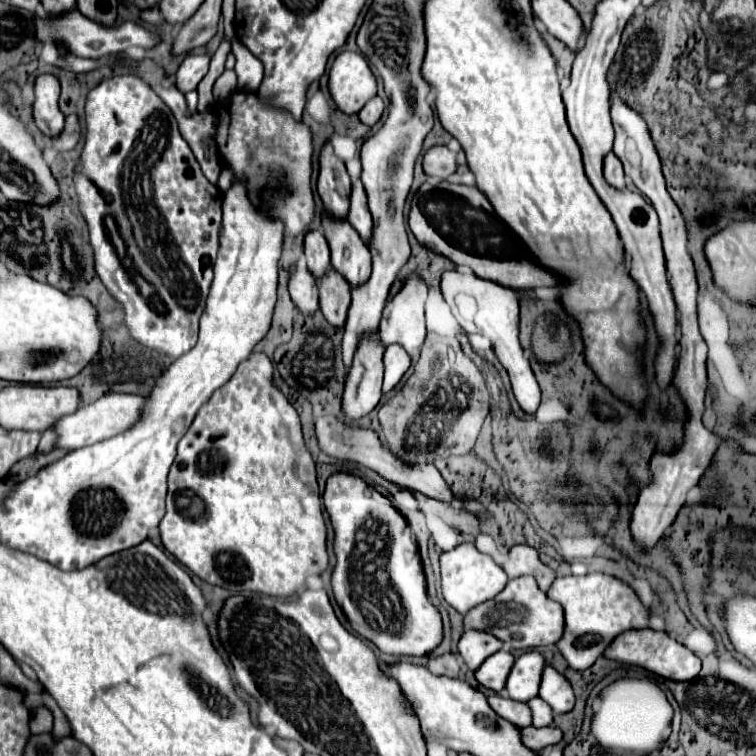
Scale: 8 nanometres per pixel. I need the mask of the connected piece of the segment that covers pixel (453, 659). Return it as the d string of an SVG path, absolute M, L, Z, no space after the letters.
M445 654L445 656L433 656L427 664L427 668L435 676L449 676L449 678L459 678L459 660L455 654Z

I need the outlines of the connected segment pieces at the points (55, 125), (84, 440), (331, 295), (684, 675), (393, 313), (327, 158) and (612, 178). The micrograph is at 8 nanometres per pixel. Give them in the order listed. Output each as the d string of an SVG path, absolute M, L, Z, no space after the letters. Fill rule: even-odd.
M43 74L35 82L35 106L33 106L33 116L37 128L49 136L57 138L63 128L65 128L65 116L61 114L57 100L59 100L59 82L51 74Z
M107 394L107 396L99 398L93 404L81 406L75 414L69 414L69 416L61 418L53 426L53 430L59 434L57 448L83 448L83 446L91 446L95 442L107 440L111 436L117 436L123 430L129 430L141 418L145 404L147 404L145 396L137 396L137 394Z
M329 268L325 276L319 280L319 306L325 318L333 324L343 328L347 310L351 304L351 286L349 282L337 274L337 270Z
M651 628L645 630L629 630L623 632L613 640L609 650L605 650L605 656L611 660L619 660L625 664L643 666L645 670L651 670L663 678L671 680L693 680L701 670L701 660L687 650L683 644L679 644L675 638L671 638L667 632L657 632Z
M409 274L401 286L401 290L385 304L381 324L379 324L379 336L385 346L397 342L405 346L409 354L421 348L425 340L425 300L427 300L427 282L419 274Z
M325 142L319 154L317 192L325 210L335 218L347 218L351 180L343 160L333 152L331 142Z
M609 152L603 160L603 172L605 172L605 180L615 186L615 188L625 188L625 176L623 176L623 164L621 160Z

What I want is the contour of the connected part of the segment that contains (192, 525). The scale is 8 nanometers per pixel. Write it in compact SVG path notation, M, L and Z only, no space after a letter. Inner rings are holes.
M251 354L241 362L231 382L201 406L177 446L177 458L169 472L167 514L159 530L163 546L201 580L231 592L249 590L289 598L307 588L309 576L321 576L327 570L327 526L313 470L315 462L305 448L299 416L271 384L271 374L271 360L265 354Z

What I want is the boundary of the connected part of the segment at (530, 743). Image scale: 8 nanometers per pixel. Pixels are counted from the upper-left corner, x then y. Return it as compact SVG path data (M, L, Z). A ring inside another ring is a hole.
M527 726L521 730L523 736L523 744L535 752L559 744L563 738L563 732L557 726L545 726L545 728L535 728L535 726Z

